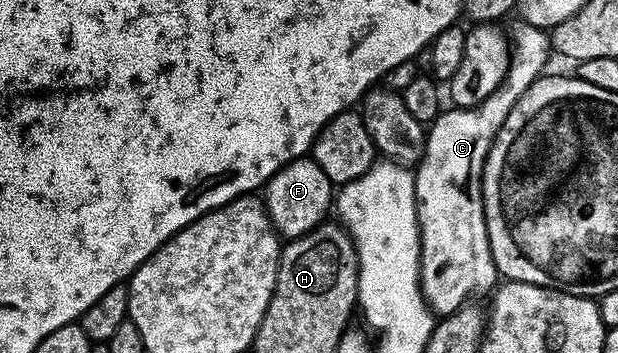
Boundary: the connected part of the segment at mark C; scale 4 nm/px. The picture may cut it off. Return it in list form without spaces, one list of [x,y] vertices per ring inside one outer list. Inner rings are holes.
[[[520,21],[511,30],[510,67],[502,83],[477,105],[444,109],[434,122],[430,123],[425,134],[423,159],[417,163],[415,175],[415,207],[419,217],[419,287],[427,307],[436,316],[452,314],[457,308],[468,305],[470,294],[483,294],[494,291],[497,286],[495,261],[489,248],[489,236],[483,211],[483,165],[497,131],[517,100],[524,95],[542,74],[553,51],[550,35],[540,26]]]

